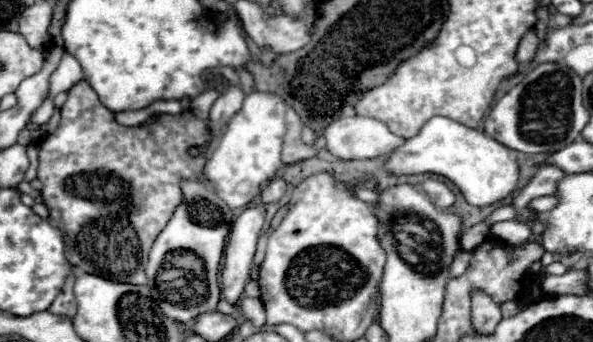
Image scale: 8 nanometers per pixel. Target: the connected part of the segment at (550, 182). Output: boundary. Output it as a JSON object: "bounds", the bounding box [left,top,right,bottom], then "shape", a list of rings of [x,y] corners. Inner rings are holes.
{"bounds":[513,165,567,223],"shape":[[[543,165],[537,175],[531,179],[531,183],[527,187],[521,189],[521,193],[515,197],[513,201],[513,207],[517,209],[519,213],[519,221],[525,223],[527,219],[531,219],[531,213],[527,211],[527,205],[531,199],[535,197],[543,197],[543,195],[555,195],[557,191],[557,183],[565,177],[567,173],[561,171],[559,167],[555,165]]]}

